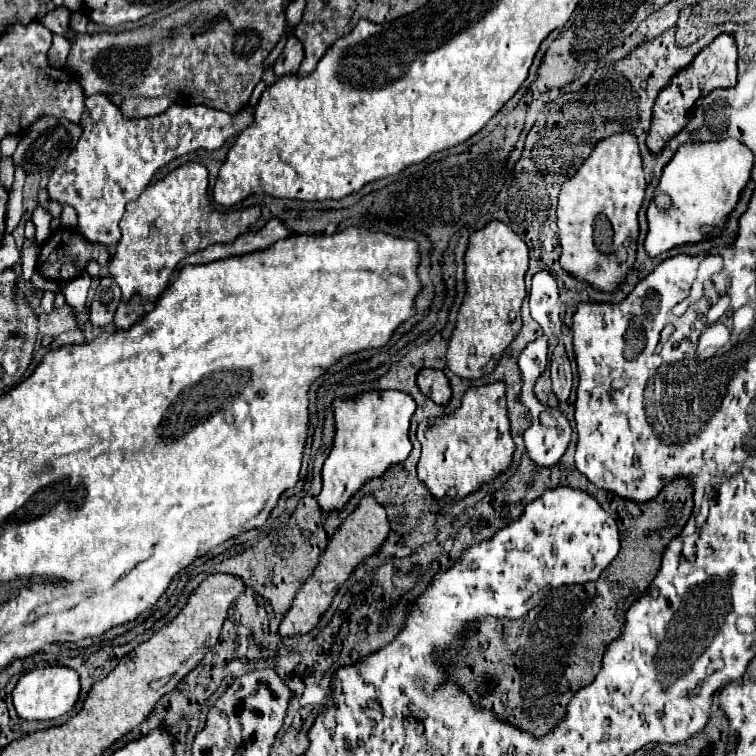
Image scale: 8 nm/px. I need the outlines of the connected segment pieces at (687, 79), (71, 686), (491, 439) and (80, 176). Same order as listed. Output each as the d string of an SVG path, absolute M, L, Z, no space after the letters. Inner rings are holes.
M721 33L691 61L691 65L677 71L671 77L669 85L665 89L661 89L661 93L659 93L659 97L655 101L655 107L653 107L653 121L651 121L651 131L647 135L647 147L653 153L659 153L663 149L663 145L675 133L679 133L685 127L687 115L691 113L695 101L699 97L709 95L717 87L733 87L735 77L737 77L737 45L735 45L735 37L733 37L733 33Z
M41 667L25 673L15 689L13 689L13 705L17 709L17 715L25 721L49 721L57 719L65 713L69 713L79 697L81 685L79 685L79 675L69 669L69 667Z
M503 381L469 387L455 413L417 425L417 439L421 443L417 475L435 497L461 499L509 467L515 443L509 429L505 389Z
M91 95L87 97L85 103L85 113L83 113L83 135L79 137L75 149L71 151L69 159L61 163L47 185L49 199L67 203L77 211L77 225L79 231L85 235L87 241L91 243L103 243L103 245L115 245L121 239L121 229L119 221L125 213L125 205L129 201L137 201L141 191L149 185L151 177L171 163L173 159L197 151L197 149L219 149L229 137L241 133L243 129L251 127L255 117L253 117L253 107L243 105L237 113L227 115L225 111L215 111L211 107L195 105L195 107L183 107L183 105L171 105L167 111L147 117L147 119L125 119L121 111L105 97L105 95Z

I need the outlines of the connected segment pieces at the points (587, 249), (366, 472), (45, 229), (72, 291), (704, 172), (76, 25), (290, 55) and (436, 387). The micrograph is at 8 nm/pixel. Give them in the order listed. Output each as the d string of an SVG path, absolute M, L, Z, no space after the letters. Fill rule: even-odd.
M617 133L601 139L591 155L583 161L579 171L561 187L557 203L557 227L561 241L561 265L581 281L591 283L597 289L613 291L635 261L639 221L637 213L645 197L645 177L641 169L641 153L637 137L633 133ZM603 213L615 231L615 251L595 251L593 243L593 221Z
M365 391L347 399L333 399L333 419L335 419L335 435L331 451L323 465L323 491L319 495L319 505L325 511L341 509L349 497L369 479L381 477L391 465L407 459L411 451L409 441L409 421L415 413L415 401L411 395L403 391Z
M35 209L35 213L33 213L33 223L35 223L35 229L37 229L37 233L35 233L35 239L37 239L37 243L41 245L47 237L49 237L49 221L51 221L51 215L47 213L47 211L43 211L43 209Z
M87 272L79 275L79 279L73 279L71 283L63 283L63 293L67 303L73 307L77 315L87 315L85 301L91 286L91 278Z
M735 139L707 141L707 143L683 143L661 173L661 181L655 189L657 195L667 195L669 203L663 207L651 203L647 209L649 231L645 237L645 253L657 257L677 245L697 243L705 239L699 225L715 225L735 207L741 189L749 181L755 157L743 143Z
M85 9L75 11L75 13L73 13L73 17L71 17L71 29L73 29L73 31L79 31L79 33L85 33L87 21L89 21L89 19L87 19Z
M291 35L285 43L285 49L283 49L283 67L285 67L285 75L291 75L299 69L299 63L303 61L303 45L301 41Z
M423 369L417 375L417 385L423 395L433 399L439 405L445 405L451 399L449 379L439 369Z

